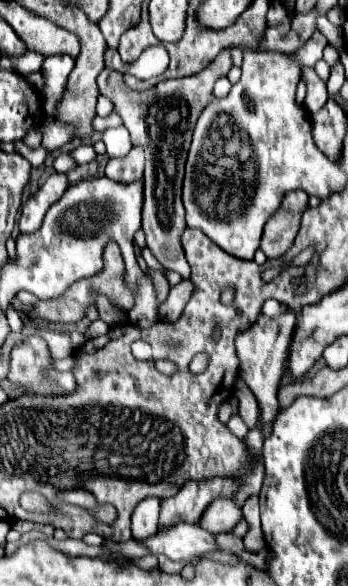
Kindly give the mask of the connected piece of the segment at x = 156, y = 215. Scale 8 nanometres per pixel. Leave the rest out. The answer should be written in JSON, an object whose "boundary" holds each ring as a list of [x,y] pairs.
{"boundary":[[[232,48],[222,50],[212,64],[192,76],[180,80],[158,82],[148,92],[134,92],[122,82],[122,74],[114,70],[104,70],[98,76],[100,94],[108,96],[114,104],[114,110],[122,116],[124,126],[130,132],[132,144],[144,148],[146,166],[144,166],[144,206],[142,206],[142,228],[146,232],[146,246],[158,258],[164,268],[176,270],[184,280],[190,278],[190,266],[184,258],[180,232],[186,228],[184,222],[184,204],[182,204],[182,182],[184,182],[184,164],[192,140],[192,130],[202,112],[204,104],[212,100],[212,86],[220,76],[226,76],[232,68]]]}

